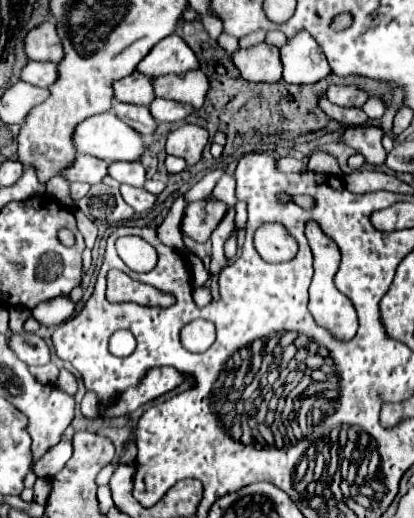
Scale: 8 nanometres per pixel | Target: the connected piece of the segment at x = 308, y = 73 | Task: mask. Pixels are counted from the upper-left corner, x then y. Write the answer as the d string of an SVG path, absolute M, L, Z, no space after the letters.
M296 32L280 48L284 66L282 78L288 84L314 84L330 74L330 66L320 52L320 44L304 32Z

